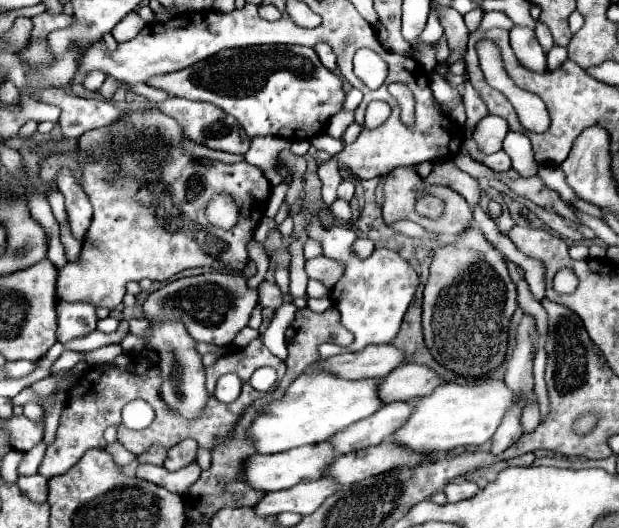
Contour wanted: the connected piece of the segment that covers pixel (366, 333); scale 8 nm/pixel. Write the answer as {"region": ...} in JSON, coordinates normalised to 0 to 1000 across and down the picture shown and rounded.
{"region":[[[502,407],[496,419],[496,445],[502,453],[515,453],[522,460],[525,487],[541,491],[557,502],[554,525],[535,547],[535,563],[541,581],[548,585],[551,616],[561,621],[574,638],[564,657],[548,657],[541,650],[519,650],[515,672],[519,680],[532,680],[561,665],[583,665],[593,653],[632,650],[645,627],[651,597],[667,570],[667,559],[677,540],[677,521],[670,509],[645,487],[645,479],[632,472],[606,472],[596,491],[580,491],[567,479],[567,464],[574,456],[574,441],[567,434],[522,434],[512,407]]]}

